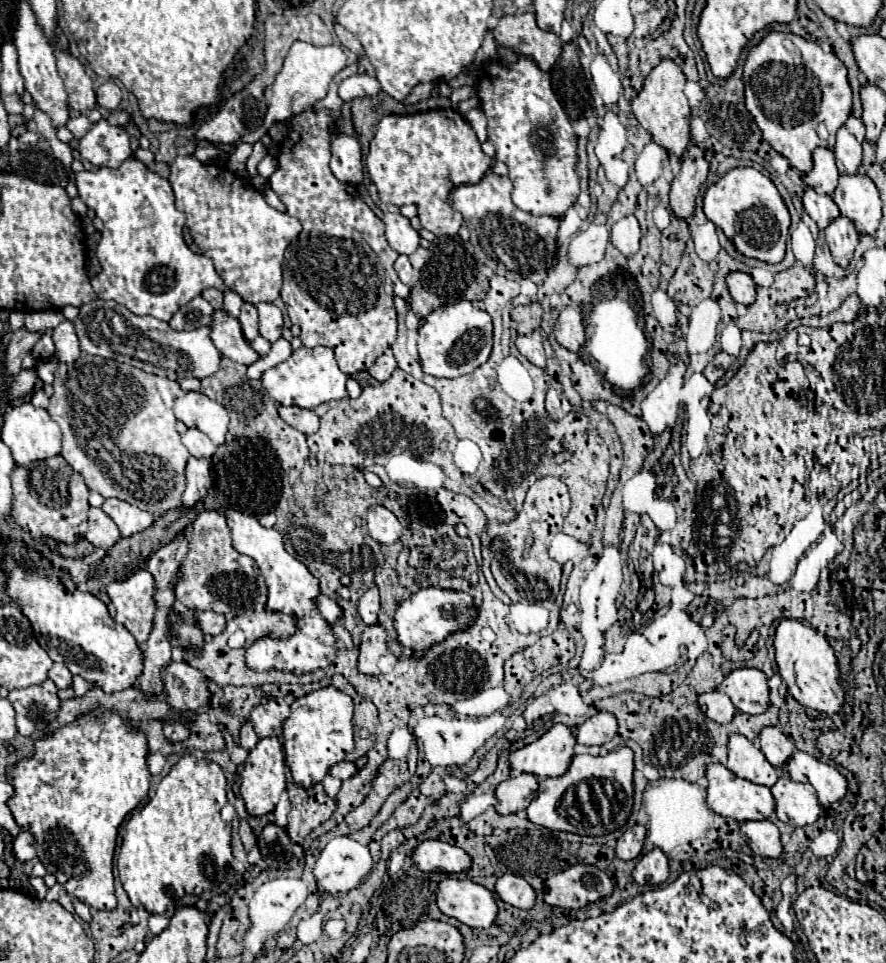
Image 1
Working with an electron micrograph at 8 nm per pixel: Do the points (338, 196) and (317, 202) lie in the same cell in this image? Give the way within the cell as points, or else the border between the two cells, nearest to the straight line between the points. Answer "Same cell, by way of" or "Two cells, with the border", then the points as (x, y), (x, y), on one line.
Same cell, by way of (324, 196)

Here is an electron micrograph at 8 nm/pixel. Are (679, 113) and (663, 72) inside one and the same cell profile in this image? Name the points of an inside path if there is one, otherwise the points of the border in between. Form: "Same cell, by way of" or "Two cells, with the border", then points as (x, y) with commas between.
Same cell, by way of (666, 90)

